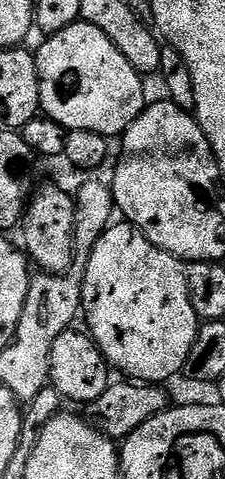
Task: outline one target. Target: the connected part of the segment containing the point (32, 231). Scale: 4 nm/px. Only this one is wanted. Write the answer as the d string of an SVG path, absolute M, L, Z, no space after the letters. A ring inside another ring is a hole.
M45 185L41 190L39 189L28 198L25 211L21 214L19 230L21 229L22 242L20 241L20 244L23 246L25 256L38 270L64 275L75 264L73 231L77 202L72 192L68 193L57 185Z

